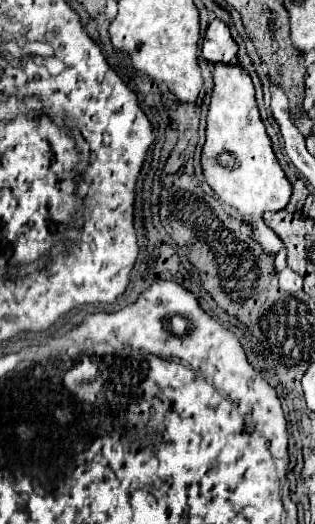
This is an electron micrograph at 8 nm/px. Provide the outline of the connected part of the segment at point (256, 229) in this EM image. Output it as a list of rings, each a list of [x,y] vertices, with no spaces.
[[[217,18],[211,20],[201,44],[201,54],[207,62],[221,62],[215,64],[213,70],[215,88],[207,112],[207,140],[201,152],[203,176],[213,188],[213,192],[223,200],[223,204],[237,208],[245,218],[249,218],[253,228],[252,238],[261,245],[263,251],[276,255],[284,248],[283,242],[265,225],[262,216],[267,210],[277,212],[287,206],[291,196],[291,184],[287,182],[271,150],[271,140],[259,118],[255,90],[249,74],[239,66],[231,66],[237,56],[237,44],[231,38],[225,22]]]

